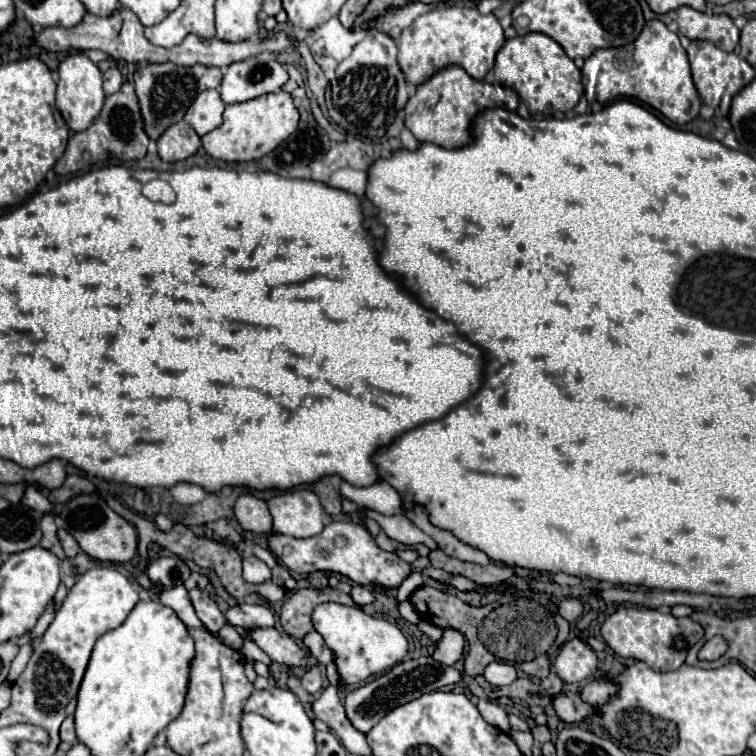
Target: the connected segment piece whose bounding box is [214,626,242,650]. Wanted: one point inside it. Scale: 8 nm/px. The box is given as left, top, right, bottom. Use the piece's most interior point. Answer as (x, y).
(228, 635)

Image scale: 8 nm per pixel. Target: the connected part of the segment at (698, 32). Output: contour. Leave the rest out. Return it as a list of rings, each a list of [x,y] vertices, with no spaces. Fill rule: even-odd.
[[[690,6],[676,10],[678,33],[690,40],[708,40],[726,52],[734,52],[738,46],[740,30],[734,26],[732,18],[724,14],[704,14]]]

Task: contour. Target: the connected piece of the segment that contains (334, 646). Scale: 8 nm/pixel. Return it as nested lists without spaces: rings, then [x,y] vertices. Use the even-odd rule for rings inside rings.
[[[320,604],[312,612],[312,622],[316,632],[322,634],[324,642],[334,654],[334,664],[340,674],[340,686],[358,686],[364,684],[370,676],[380,674],[394,664],[398,664],[408,652],[406,636],[388,620],[374,618],[358,606],[342,604]]]

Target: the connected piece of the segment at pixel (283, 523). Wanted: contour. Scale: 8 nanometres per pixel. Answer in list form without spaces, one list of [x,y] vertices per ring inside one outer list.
[[[292,490],[268,500],[270,514],[274,518],[274,532],[310,538],[322,532],[322,504],[310,490]]]

